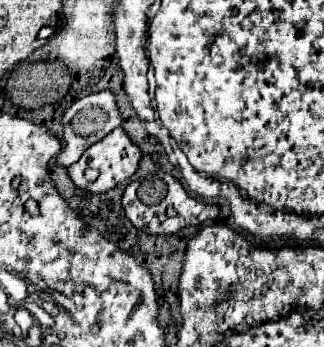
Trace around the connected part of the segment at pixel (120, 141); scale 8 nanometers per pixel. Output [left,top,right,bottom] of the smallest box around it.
[67,129,141,193]

